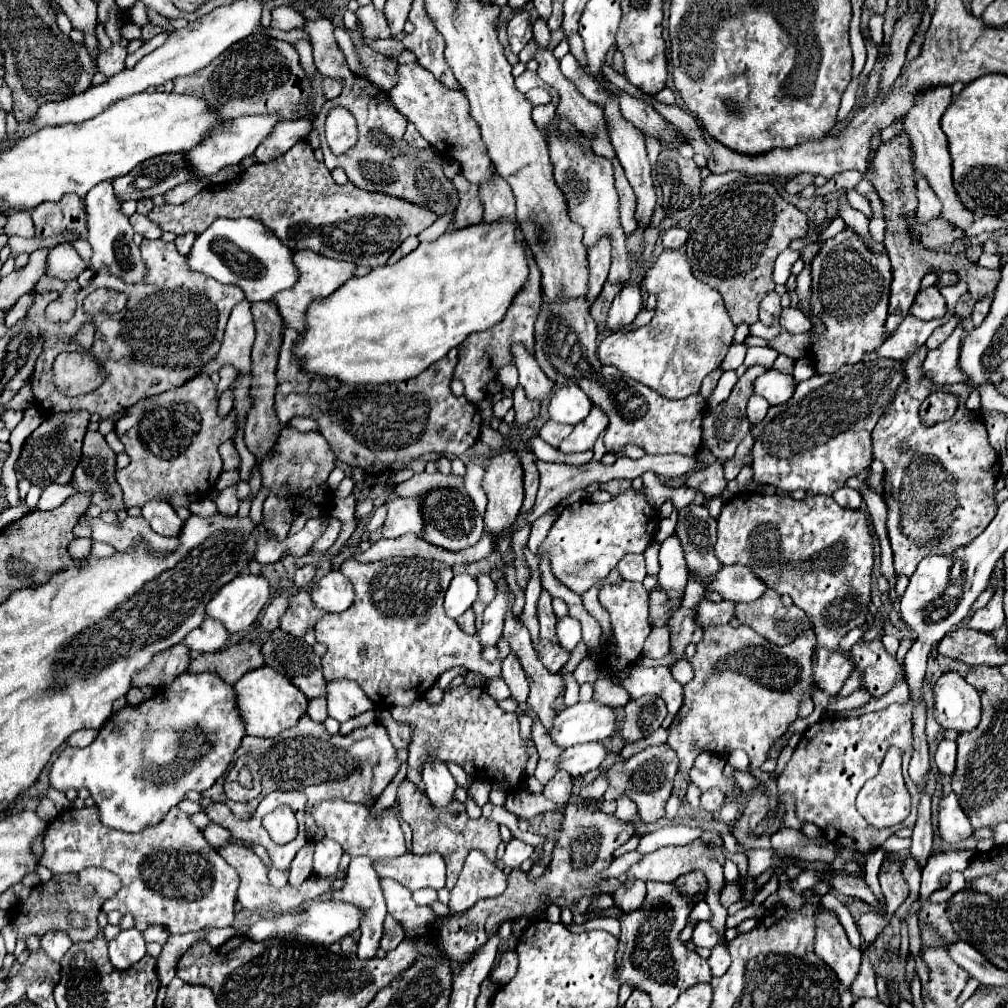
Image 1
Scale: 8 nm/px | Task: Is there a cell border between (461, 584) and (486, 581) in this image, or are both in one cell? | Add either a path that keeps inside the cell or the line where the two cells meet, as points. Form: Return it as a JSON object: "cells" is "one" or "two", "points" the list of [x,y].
{"cells":"two","points":[[472,608],[472,605],[476,602],[476,599],[479,595],[479,587],[478,582],[476,581],[476,577]]}

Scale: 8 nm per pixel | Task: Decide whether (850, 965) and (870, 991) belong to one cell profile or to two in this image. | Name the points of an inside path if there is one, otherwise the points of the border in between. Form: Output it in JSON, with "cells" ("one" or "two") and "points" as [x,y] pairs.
{"cells":"two","points":[[849,989],[852,986],[852,983],[854,983],[854,981],[856,980],[856,977],[858,977],[858,973],[860,973],[863,950]]}

